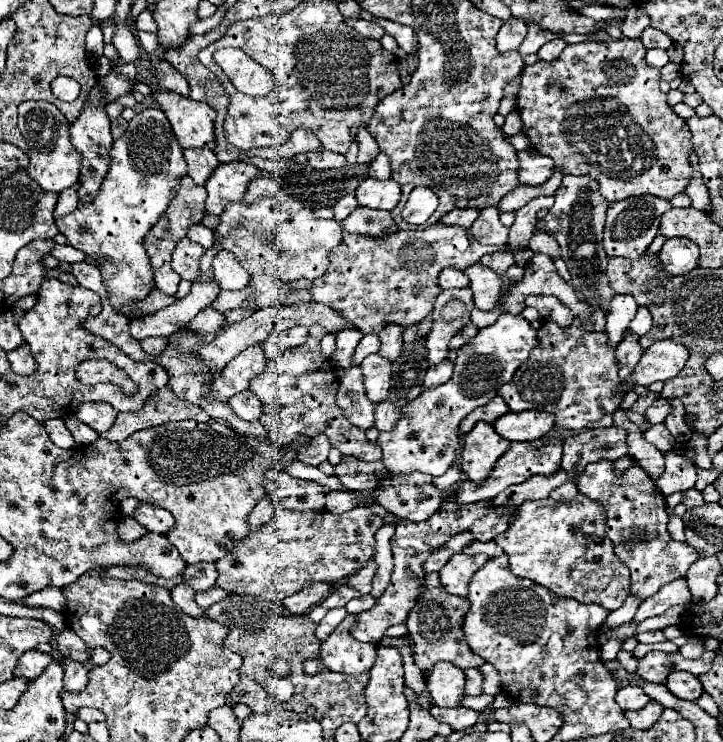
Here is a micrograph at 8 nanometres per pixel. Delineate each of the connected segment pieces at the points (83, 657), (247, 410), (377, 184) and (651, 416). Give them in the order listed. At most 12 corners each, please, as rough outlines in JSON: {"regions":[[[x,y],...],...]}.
{"regions":[[[70,628],[58,634],[56,648],[62,656],[86,662],[90,656],[82,638]],[[250,390],[238,392],[228,406],[242,420],[258,420],[262,402]],[[364,178],[356,188],[360,206],[392,210],[400,186]],[[660,398],[646,410],[648,424],[664,422],[670,404]]]}

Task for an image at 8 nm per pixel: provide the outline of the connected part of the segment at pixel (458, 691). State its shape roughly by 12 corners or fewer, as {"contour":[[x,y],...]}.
{"contour":[[438,662],[426,676],[436,706],[460,708],[464,672]]}

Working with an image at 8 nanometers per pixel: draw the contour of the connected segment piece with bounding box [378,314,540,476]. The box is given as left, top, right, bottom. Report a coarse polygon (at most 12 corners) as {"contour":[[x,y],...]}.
{"contour":[[500,314],[378,434],[392,474],[444,474],[460,422],[488,404],[538,344]]}

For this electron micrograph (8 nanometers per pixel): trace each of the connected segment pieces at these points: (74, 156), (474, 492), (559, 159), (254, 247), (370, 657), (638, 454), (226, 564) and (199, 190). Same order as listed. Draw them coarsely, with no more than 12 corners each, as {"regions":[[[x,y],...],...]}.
{"regions":[[[50,102],[18,106],[28,176],[44,192],[70,188],[80,154]],[[512,442],[484,484],[462,482],[456,502],[494,498],[560,470],[562,442]],[[640,40],[522,72],[532,148],[608,202],[670,200],[692,134]],[[292,196],[228,204],[216,236],[252,274],[316,280],[342,226]],[[346,616],[320,656],[304,662],[362,674],[376,660],[376,646],[352,638],[356,616]],[[620,410],[614,426],[626,430],[628,454],[656,482],[664,456]],[[366,508],[278,510],[216,562],[228,594],[284,600],[374,556]],[[190,176],[144,236],[156,288],[174,296],[176,244],[206,214],[206,188]]]}

